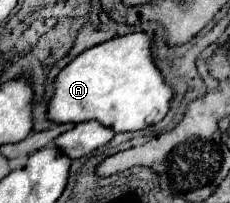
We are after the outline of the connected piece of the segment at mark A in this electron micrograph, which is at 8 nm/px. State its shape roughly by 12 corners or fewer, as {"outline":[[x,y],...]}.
{"outline":[[133,32],[71,60],[49,120],[115,132],[165,118],[173,88],[153,36]]}

